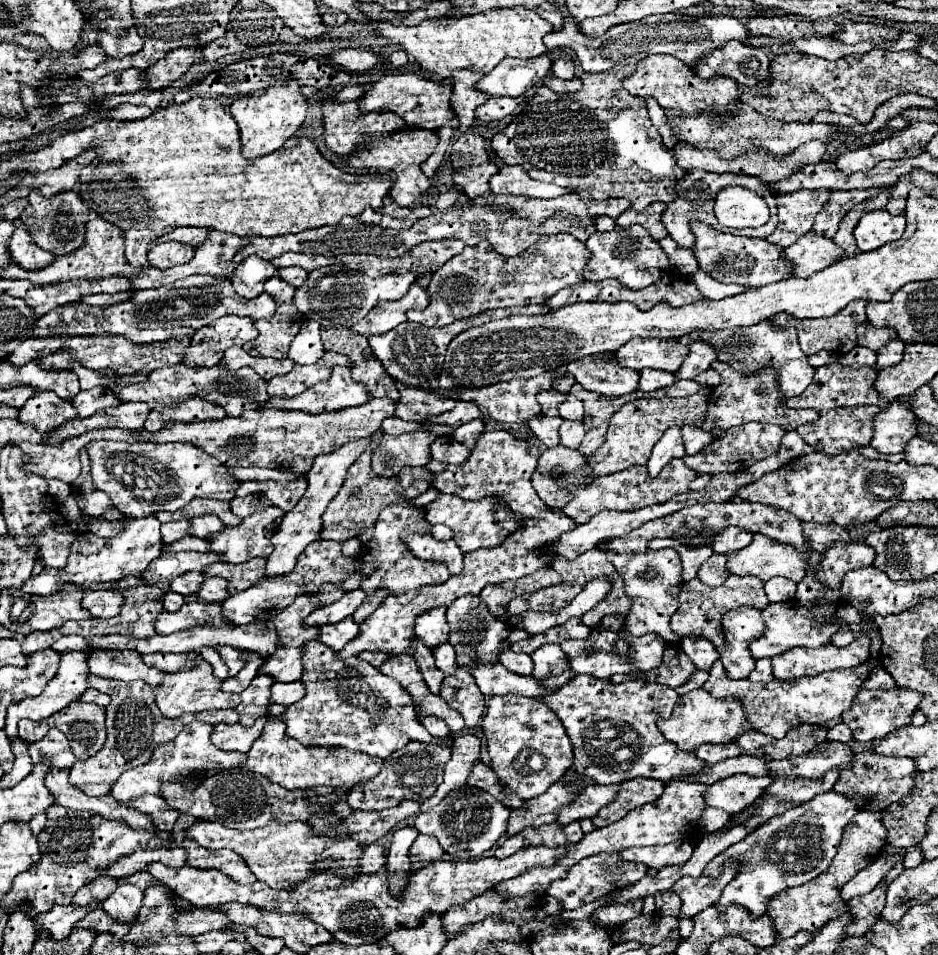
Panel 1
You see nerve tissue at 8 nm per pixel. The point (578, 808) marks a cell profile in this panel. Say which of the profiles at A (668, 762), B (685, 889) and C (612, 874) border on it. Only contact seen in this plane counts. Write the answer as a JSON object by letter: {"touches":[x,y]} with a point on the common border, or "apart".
{"A":{"touches":[607,784]},"B":"apart","C":"apart"}

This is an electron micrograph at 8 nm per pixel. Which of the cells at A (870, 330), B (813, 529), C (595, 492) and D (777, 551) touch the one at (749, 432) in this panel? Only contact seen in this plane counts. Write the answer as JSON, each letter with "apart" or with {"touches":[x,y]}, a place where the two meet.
{"A":"apart","B":"apart","C":{"touches":[689,467]},"D":"apart"}

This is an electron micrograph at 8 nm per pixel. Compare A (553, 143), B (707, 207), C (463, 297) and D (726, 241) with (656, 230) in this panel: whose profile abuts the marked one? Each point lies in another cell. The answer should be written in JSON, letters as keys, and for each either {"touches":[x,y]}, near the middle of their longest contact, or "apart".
{"A":{"touches":[649,203]},"B":{"touches":[663,221]},"C":"apart","D":"apart"}

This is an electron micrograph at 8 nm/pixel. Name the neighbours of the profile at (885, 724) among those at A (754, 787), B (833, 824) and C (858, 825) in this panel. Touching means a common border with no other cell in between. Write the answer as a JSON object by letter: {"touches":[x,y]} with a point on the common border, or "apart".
{"A":"apart","B":"apart","C":"apart"}

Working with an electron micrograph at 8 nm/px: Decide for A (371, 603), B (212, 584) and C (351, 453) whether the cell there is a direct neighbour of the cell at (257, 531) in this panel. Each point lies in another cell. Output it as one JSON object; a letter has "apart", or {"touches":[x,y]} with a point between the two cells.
{"A":"apart","B":"apart","C":{"touches":[271,542]}}

